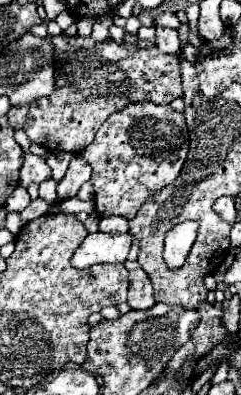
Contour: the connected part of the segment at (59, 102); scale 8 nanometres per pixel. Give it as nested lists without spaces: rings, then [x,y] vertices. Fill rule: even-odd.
[[[65,33],[57,37],[49,37],[47,41],[53,43],[55,47],[55,69],[57,69],[55,91],[53,95],[35,99],[35,103],[31,103],[23,131],[33,143],[39,143],[53,153],[59,153],[59,151],[81,153],[87,145],[93,143],[95,131],[99,131],[103,121],[111,113],[121,111],[129,103],[151,101],[157,105],[169,105],[173,99],[183,95],[179,57],[167,55],[159,51],[157,47],[153,49],[139,49],[139,47],[129,47],[129,45],[125,47],[125,43],[115,43],[113,39],[95,41],[91,37],[79,37],[79,35],[67,37]]]

